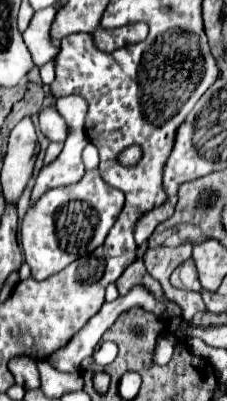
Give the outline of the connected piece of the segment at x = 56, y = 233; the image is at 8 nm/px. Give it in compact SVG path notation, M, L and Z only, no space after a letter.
M99 170L85 172L77 184L47 190L39 202L29 208L21 222L21 246L25 252L25 262L31 268L31 276L35 280L45 280L85 256L85 252L101 246L117 214L121 212L123 202L123 192L105 184Z

